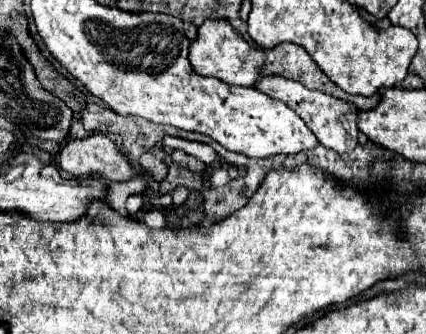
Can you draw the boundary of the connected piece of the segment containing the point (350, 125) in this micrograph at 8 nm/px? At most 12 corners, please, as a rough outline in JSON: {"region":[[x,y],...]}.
{"region":[[282,77],[256,87],[294,109],[324,147],[358,145],[358,109]]}

